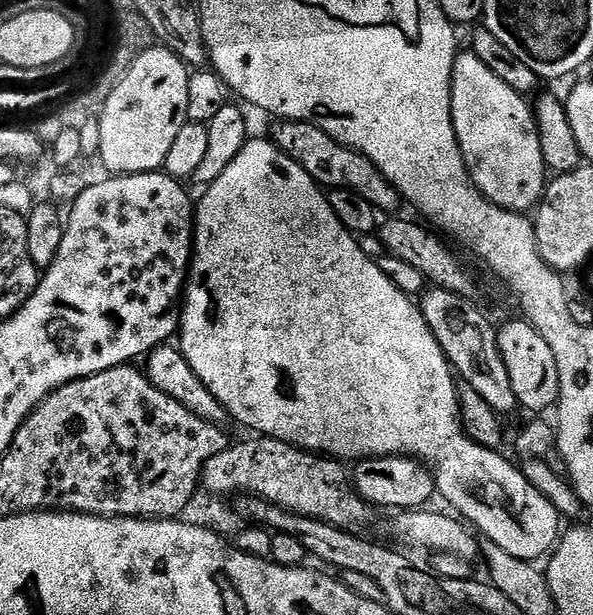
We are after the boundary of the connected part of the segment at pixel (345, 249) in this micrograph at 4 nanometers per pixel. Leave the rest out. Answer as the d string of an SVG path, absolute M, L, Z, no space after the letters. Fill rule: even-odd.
M253 137L248 141L242 152L230 160L226 172L222 172L218 180L207 183L205 190L208 191L198 198L194 206L194 253L182 295L178 327L178 345L190 368L194 368L194 376L206 384L206 388L214 394L214 400L222 404L233 423L241 422L257 435L277 438L286 444L297 446L299 450L311 450L337 460L389 458L392 454L398 454L423 462L432 471L436 494L444 497L465 523L476 522L475 529L480 529L487 541L498 544L498 548L506 548L510 556L518 556L527 562L536 562L540 557L543 559L555 547L561 533L560 513L526 480L519 465L511 466L503 458L503 453L479 446L465 434L460 416L457 375L435 339L434 332L427 326L419 305L409 295L401 292L390 276L382 272L375 257L362 252L357 235L347 230L342 220L338 220L320 183L314 181L297 162L290 160L290 156L278 149L275 142L264 138Z

